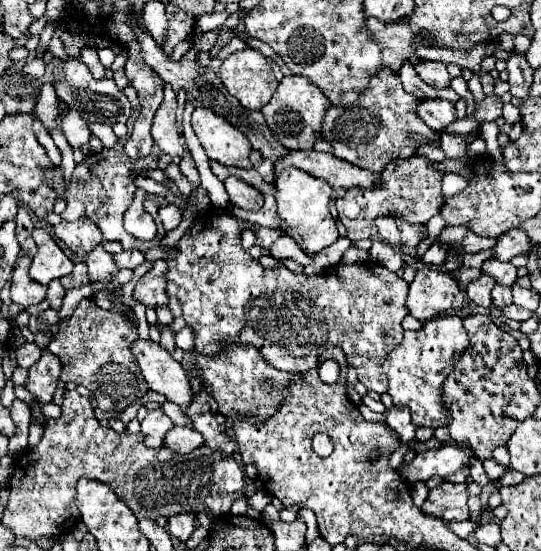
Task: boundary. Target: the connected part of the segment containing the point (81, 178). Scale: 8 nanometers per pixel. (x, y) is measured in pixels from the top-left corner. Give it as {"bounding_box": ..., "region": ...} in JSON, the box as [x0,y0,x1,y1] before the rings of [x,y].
{"bounding_box":[45,138,171,250],"region":[[[119,138],[115,142],[113,148],[103,148],[101,152],[91,152],[85,156],[85,160],[81,164],[75,166],[75,172],[71,176],[71,180],[67,182],[63,178],[63,168],[61,166],[51,166],[45,170],[45,178],[47,182],[51,182],[57,198],[63,198],[67,208],[65,212],[61,214],[61,218],[65,220],[75,220],[79,216],[87,216],[89,220],[93,220],[103,236],[107,240],[117,240],[123,244],[125,250],[149,250],[149,248],[159,248],[161,246],[161,240],[165,238],[165,230],[163,230],[163,224],[157,220],[157,206],[151,204],[149,200],[145,200],[145,208],[155,216],[155,222],[157,222],[157,236],[149,242],[145,240],[139,240],[131,234],[125,232],[123,228],[123,214],[125,210],[129,208],[129,204],[133,202],[135,198],[135,192],[137,192],[137,186],[135,186],[135,178],[141,176],[141,170],[143,168],[167,168],[171,164],[171,158],[169,156],[163,156],[157,148],[143,160],[137,160],[137,162],[131,162],[125,152],[123,152],[123,144],[125,144],[125,138]]]}

